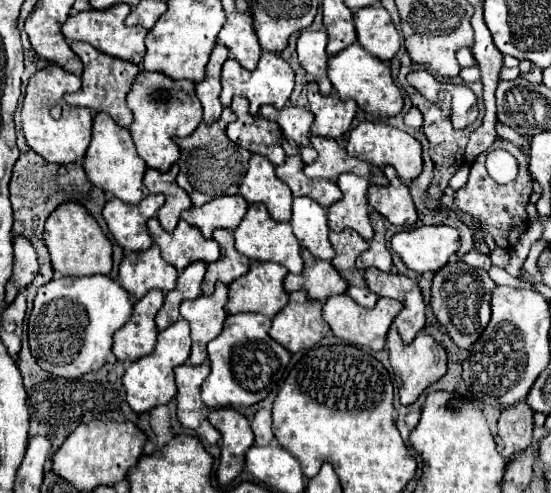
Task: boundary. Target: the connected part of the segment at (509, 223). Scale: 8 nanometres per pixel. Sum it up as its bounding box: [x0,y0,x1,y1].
[454,138,532,248]

